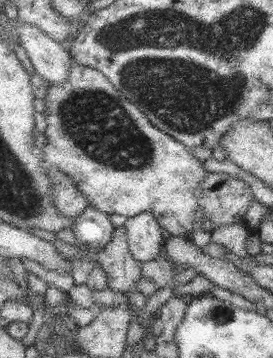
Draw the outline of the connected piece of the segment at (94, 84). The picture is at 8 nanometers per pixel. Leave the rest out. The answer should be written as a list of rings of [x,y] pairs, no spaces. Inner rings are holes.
[[[73,60],[70,76],[64,84],[50,83],[47,86],[44,105],[47,128],[41,157],[49,164],[62,167],[62,171],[78,183],[93,208],[129,219],[143,213],[152,214],[171,235],[188,237],[196,222],[212,234],[214,223],[208,219],[199,200],[203,194],[200,186],[211,172],[182,141],[159,129],[138,104],[128,100],[104,73]]]

